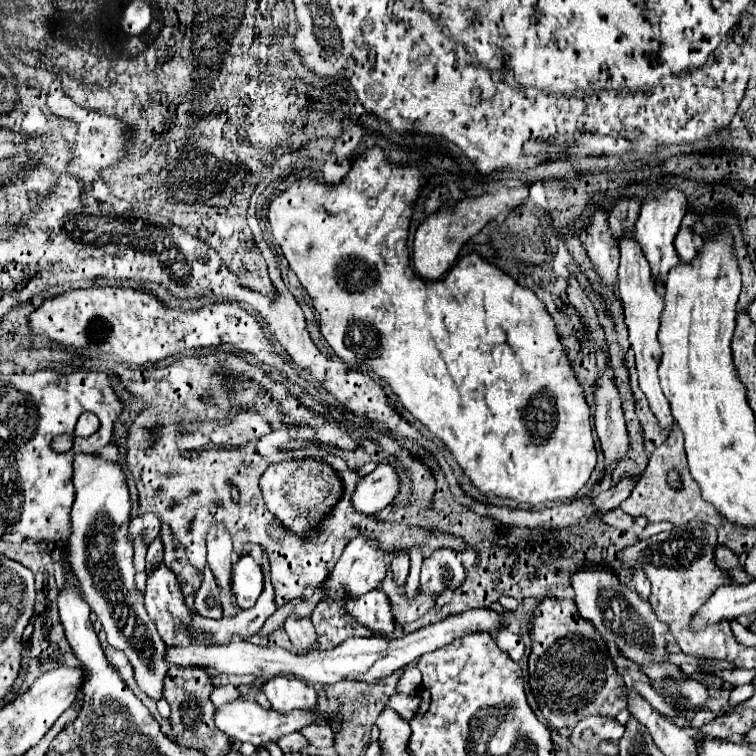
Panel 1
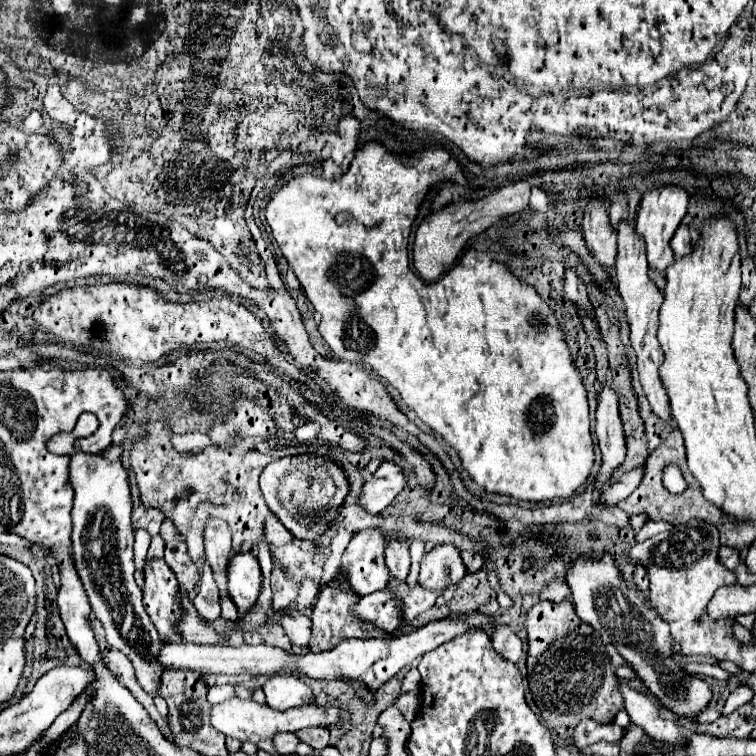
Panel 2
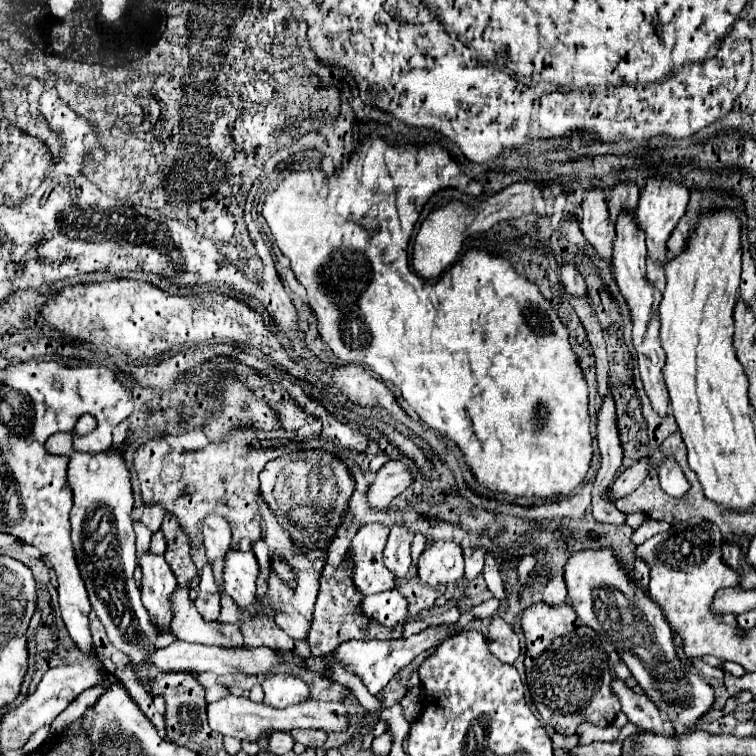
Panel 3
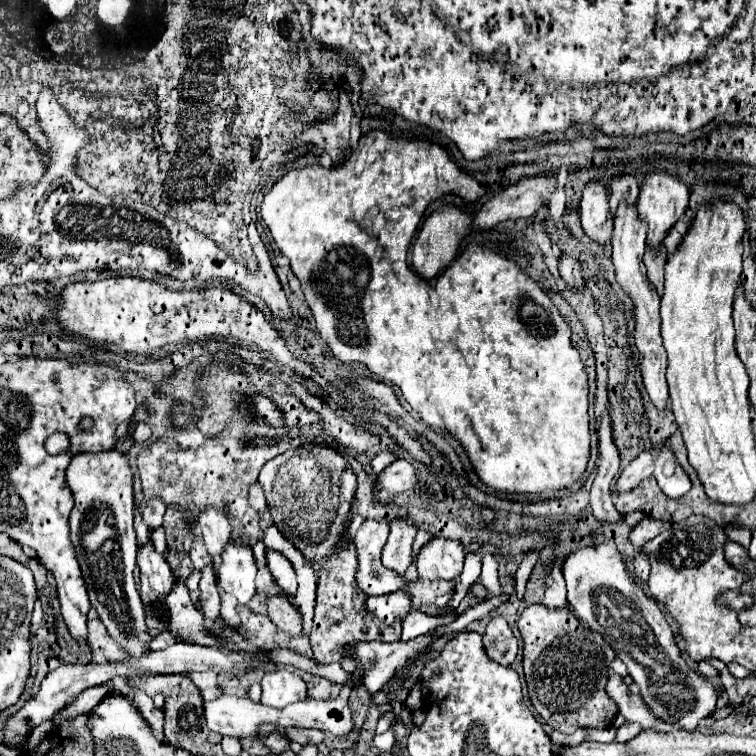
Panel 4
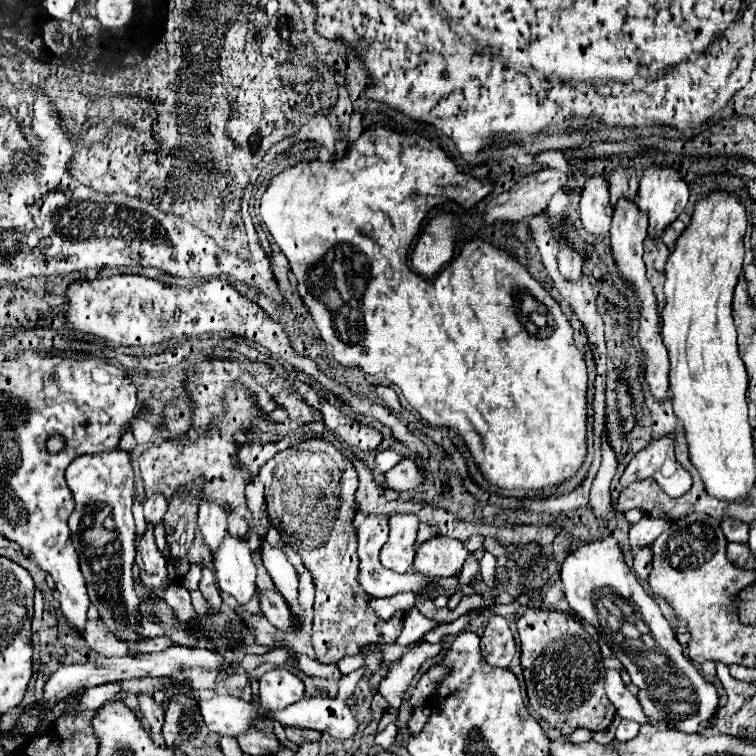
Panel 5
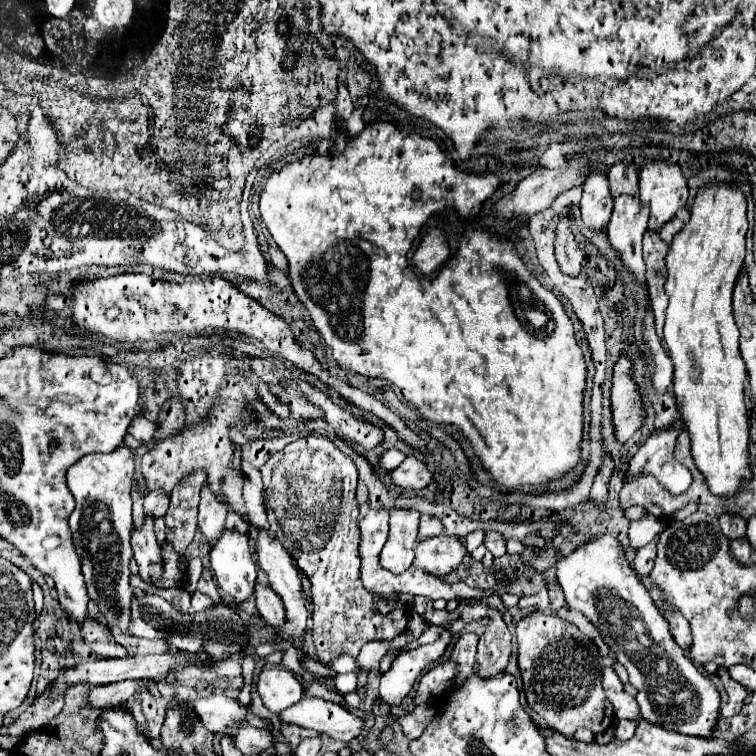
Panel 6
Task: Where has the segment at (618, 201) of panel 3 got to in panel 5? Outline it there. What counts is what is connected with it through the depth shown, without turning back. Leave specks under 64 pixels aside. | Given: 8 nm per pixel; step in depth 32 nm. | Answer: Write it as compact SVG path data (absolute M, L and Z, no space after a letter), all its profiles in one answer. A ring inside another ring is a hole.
M616 168L608 176L608 184L610 184L610 204L612 204L612 208L616 206L616 202L620 198L634 200L636 194L638 194L638 178L636 178L634 170Z

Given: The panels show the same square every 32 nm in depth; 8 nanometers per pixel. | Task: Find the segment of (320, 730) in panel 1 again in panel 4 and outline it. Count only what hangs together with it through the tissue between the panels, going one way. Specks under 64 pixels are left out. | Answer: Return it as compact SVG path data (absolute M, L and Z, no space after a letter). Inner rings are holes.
M290 728L286 734L290 736L292 742L298 742L302 746L306 746L306 744L318 746L324 740L324 732L320 732L320 730L296 730L296 728Z

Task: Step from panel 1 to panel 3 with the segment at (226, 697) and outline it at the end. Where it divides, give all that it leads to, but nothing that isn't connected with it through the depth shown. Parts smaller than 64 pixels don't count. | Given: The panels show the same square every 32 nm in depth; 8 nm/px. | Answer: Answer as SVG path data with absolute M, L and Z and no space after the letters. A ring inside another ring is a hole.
M216 684L216 686L210 686L206 688L206 700L208 702L216 702L216 700L222 700L224 696L230 696L230 690L222 684Z

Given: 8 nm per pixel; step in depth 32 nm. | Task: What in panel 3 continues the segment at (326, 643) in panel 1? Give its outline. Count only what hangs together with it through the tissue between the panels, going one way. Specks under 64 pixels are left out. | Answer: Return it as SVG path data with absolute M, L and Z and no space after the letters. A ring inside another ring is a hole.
M340 562L334 576L330 580L320 580L320 592L318 592L318 602L314 606L314 614L312 614L312 628L308 634L308 644L310 650L316 656L324 656L336 650L336 646L340 642L358 638L358 640L368 640L368 638L386 638L386 640L394 640L402 636L402 626L396 626L392 630L374 624L372 620L368 620L366 616L362 616L358 612L358 604L362 600L362 594L354 588L352 584L352 564L348 562Z

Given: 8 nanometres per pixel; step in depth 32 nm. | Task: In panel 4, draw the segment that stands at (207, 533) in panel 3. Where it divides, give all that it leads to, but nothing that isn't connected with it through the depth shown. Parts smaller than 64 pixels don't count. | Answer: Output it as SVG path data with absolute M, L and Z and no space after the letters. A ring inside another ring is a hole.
M208 508L200 520L200 530L202 530L202 536L204 536L204 544L208 548L208 554L212 558L212 562L220 560L220 552L224 552L224 544L228 544L230 540L230 524L228 524L228 518L214 510L214 508Z

